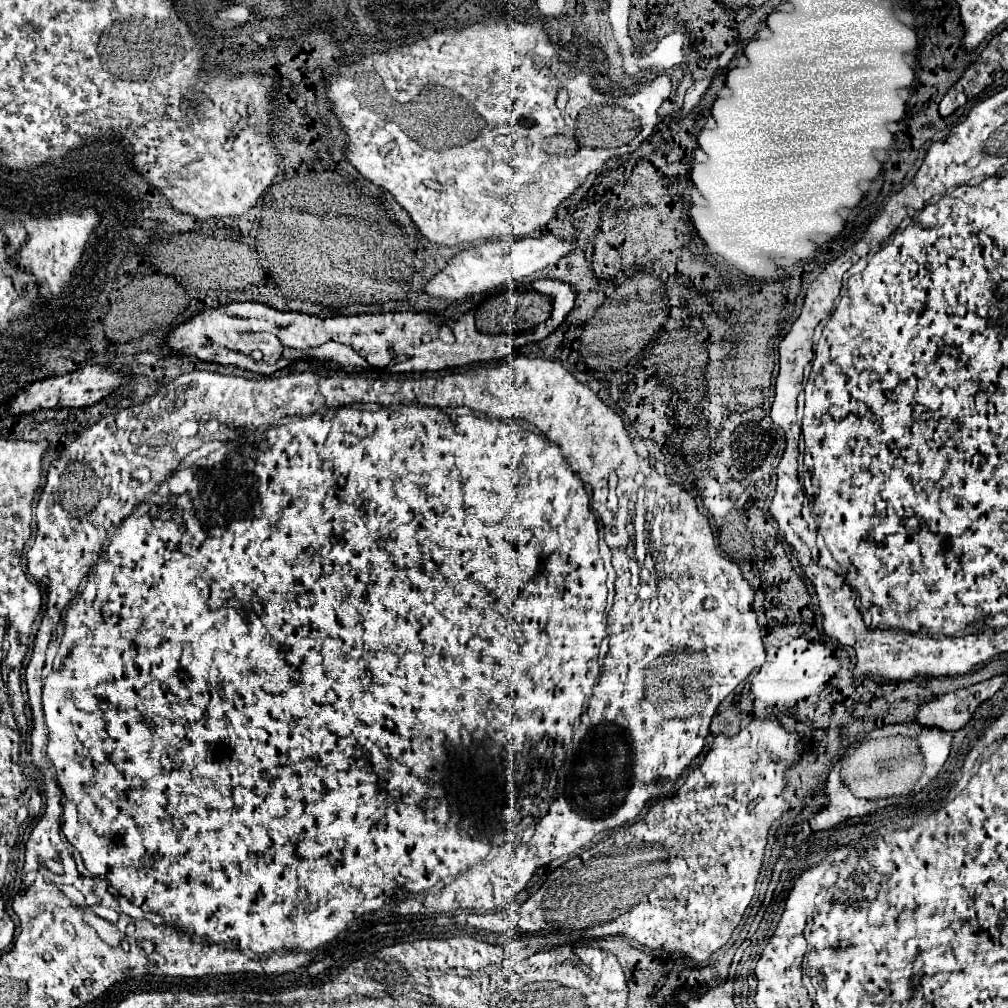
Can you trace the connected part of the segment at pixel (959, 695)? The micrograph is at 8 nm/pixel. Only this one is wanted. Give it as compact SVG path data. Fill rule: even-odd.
M982 684L968 686L962 690L944 694L940 698L930 698L930 700L922 702L914 716L916 722L920 726L942 728L946 732L960 730L982 702L982 698L980 698L982 688L978 688L978 686L982 686Z

